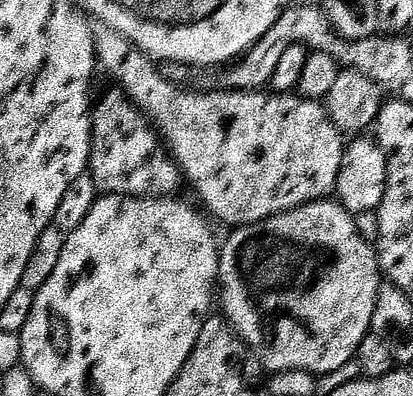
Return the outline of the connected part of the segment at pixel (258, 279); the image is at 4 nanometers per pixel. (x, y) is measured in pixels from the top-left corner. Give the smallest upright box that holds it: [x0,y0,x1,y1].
[218,200,382,376]

